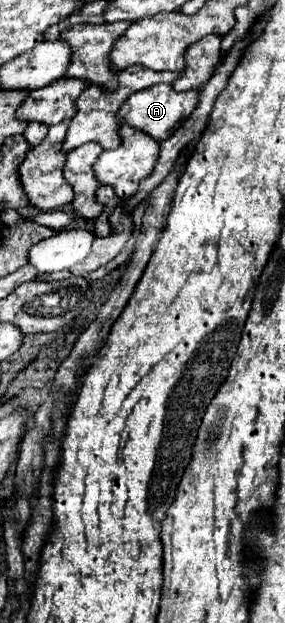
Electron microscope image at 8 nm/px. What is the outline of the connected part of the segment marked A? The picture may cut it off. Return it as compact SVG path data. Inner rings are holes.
M156 84L152 88L138 90L136 94L132 94L124 102L124 106L120 106L120 114L116 114L116 118L120 118L122 124L148 134L156 142L162 142L174 134L174 130L188 118L188 114L192 114L196 104L198 104L198 90L174 92L170 84Z

